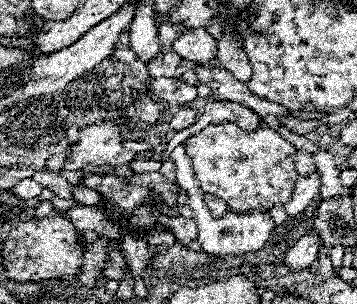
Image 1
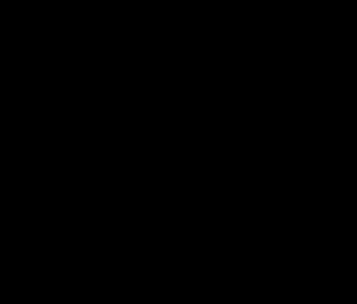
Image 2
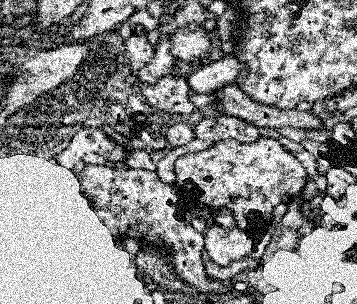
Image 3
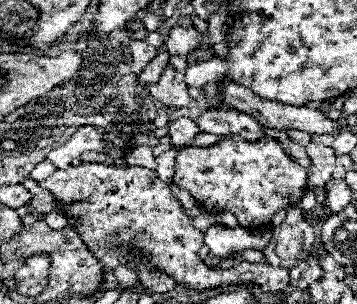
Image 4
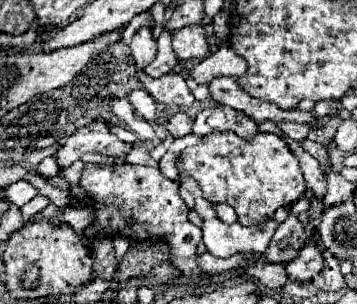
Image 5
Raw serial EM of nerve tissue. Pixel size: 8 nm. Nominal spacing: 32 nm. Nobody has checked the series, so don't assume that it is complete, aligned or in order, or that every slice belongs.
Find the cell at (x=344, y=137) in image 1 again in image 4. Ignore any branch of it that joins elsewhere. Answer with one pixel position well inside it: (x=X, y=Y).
(x=346, y=141)

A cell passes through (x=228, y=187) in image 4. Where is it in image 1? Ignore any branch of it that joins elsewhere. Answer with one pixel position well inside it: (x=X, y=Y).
(x=254, y=170)

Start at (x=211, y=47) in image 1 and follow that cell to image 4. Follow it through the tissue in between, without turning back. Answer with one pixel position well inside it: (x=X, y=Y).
(x=183, y=38)

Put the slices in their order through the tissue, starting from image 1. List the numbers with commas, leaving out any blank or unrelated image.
1, 5, 3, 4

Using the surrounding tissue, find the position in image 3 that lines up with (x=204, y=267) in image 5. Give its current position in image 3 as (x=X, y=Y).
(x=207, y=275)

